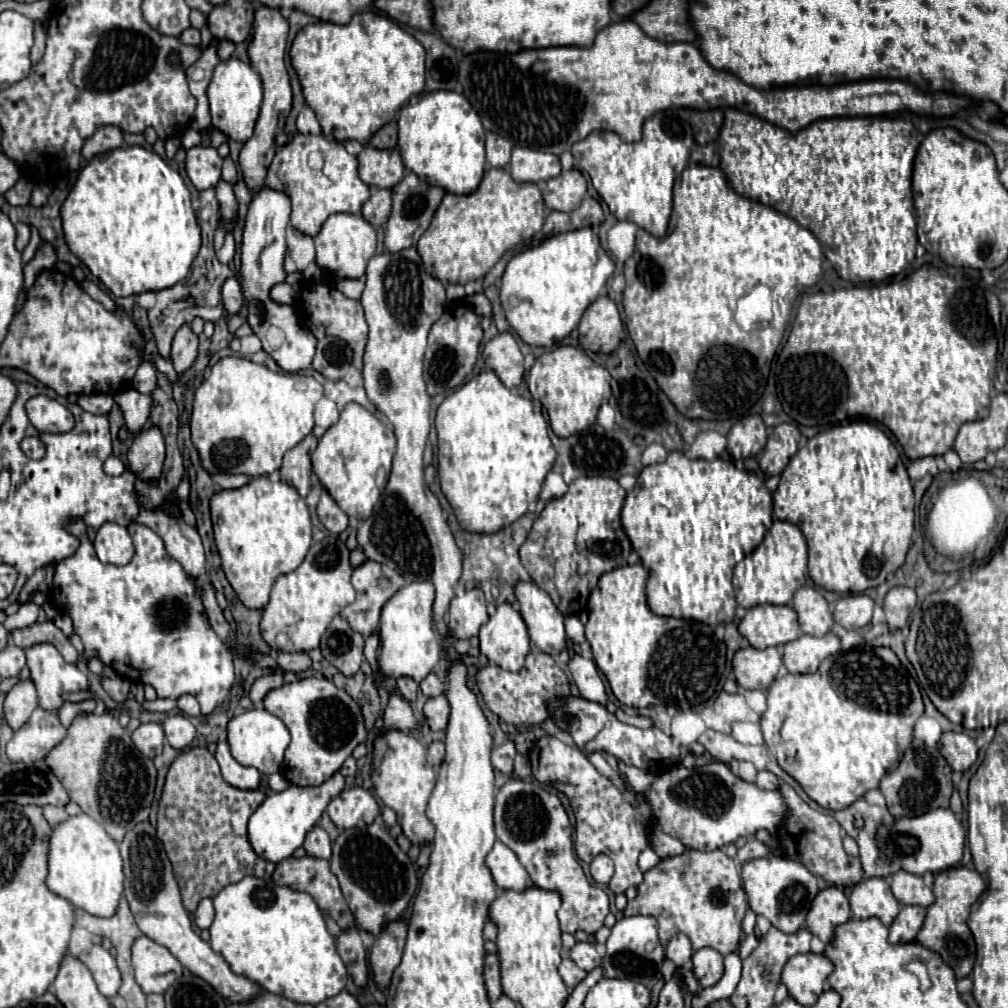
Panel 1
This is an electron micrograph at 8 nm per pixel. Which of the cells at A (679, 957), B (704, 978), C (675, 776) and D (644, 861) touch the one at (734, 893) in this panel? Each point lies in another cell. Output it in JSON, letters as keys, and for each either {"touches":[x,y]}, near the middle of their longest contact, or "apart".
{"A":{"touches":[683,934]},"B":{"touches":[712,947]},"C":{"touches":[703,850]},"D":{"touches":[652,868]}}

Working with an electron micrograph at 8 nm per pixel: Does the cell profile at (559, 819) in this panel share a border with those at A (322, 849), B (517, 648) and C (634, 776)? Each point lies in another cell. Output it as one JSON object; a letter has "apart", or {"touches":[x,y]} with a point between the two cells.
{"A":"apart","B":"apart","C":"apart"}

